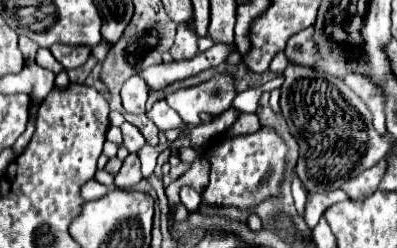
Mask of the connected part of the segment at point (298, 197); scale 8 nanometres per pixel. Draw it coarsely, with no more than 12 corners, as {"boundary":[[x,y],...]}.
{"boundary":[[293,168],[291,192],[299,216],[305,208],[305,190]]}

